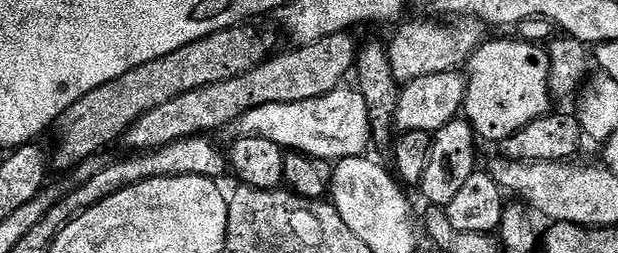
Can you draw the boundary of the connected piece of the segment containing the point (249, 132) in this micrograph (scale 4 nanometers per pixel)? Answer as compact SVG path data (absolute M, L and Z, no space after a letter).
M348 85L311 101L276 103L251 109L237 120L235 131L238 136L267 137L267 141L275 141L282 149L301 152L316 161L362 158L373 142L367 104L360 92Z

